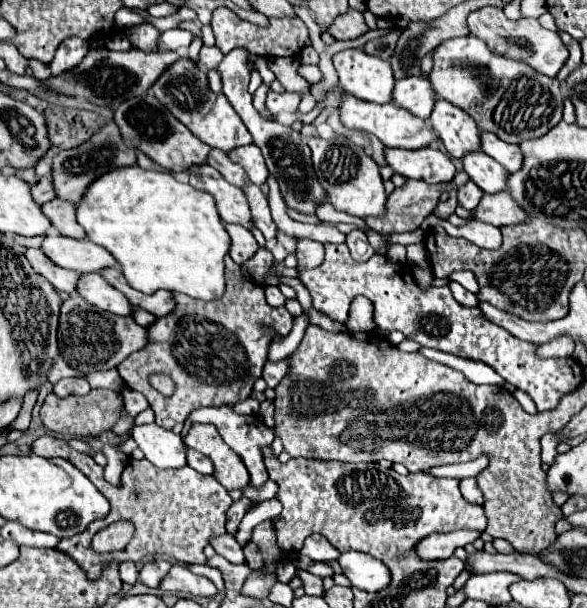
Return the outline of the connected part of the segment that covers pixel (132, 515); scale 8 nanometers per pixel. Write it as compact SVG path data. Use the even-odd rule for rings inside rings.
M41 436L33 444L33 452L39 456L61 456L61 458L69 460L111 502L111 512L107 514L107 518L89 526L89 530L85 534L77 534L77 538L61 540L57 546L57 550L69 554L81 568L85 568L89 578L97 578L101 574L101 566L105 566L111 558L121 560L121 562L123 560L137 562L145 556L159 554L159 556L175 558L177 562L183 562L183 564L205 564L207 558L203 554L203 548L209 544L209 538L221 536L225 532L225 514L227 514L229 506L233 504L233 500L229 498L227 490L213 476L203 476L197 470L193 470L191 466L183 466L177 470L161 470L147 460L129 460L129 464L123 470L121 484L111 486L103 478L103 468L89 454L73 450L65 440L59 440L53 436ZM119 520L131 522L135 526L133 538L119 552L97 554L91 548L93 536L99 530L103 530L109 524L119 522Z

